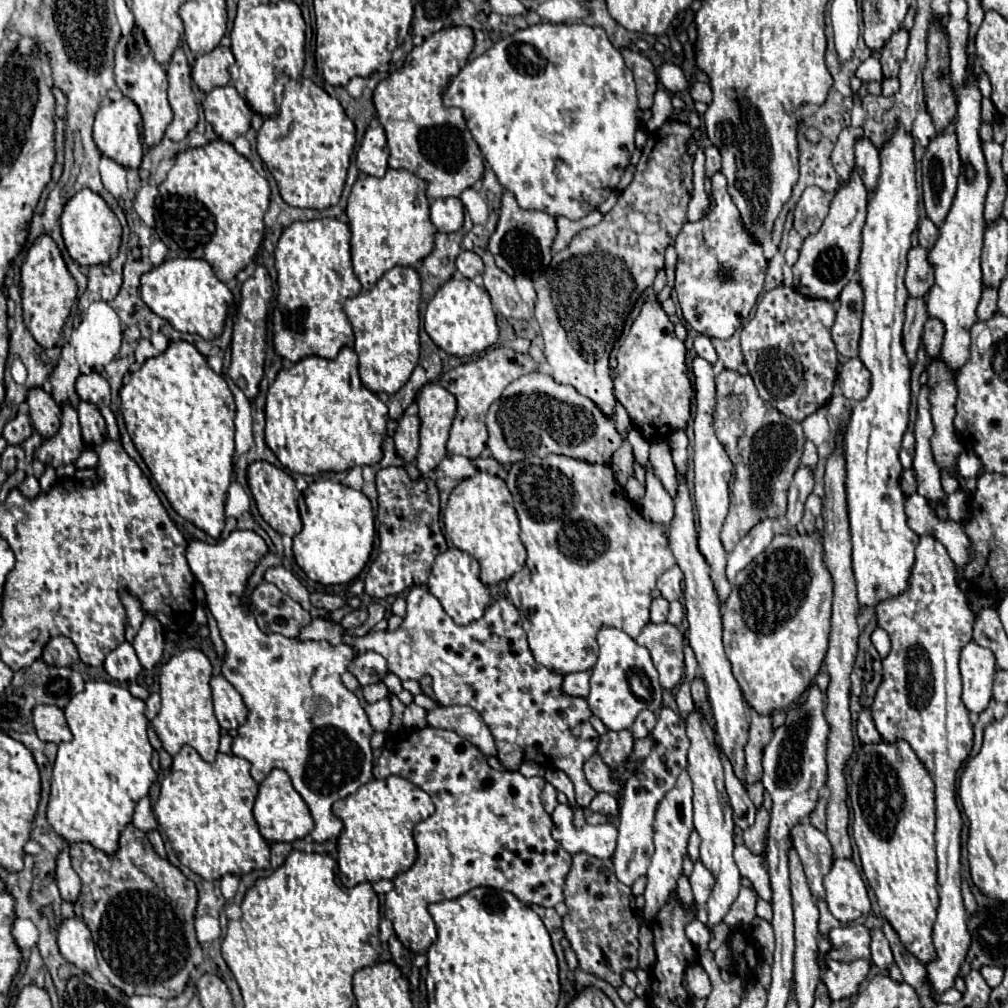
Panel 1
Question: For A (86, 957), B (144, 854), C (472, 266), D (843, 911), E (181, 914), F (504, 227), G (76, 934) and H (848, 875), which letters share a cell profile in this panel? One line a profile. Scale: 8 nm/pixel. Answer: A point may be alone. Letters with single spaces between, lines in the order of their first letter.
A G
B E
C
D H
F

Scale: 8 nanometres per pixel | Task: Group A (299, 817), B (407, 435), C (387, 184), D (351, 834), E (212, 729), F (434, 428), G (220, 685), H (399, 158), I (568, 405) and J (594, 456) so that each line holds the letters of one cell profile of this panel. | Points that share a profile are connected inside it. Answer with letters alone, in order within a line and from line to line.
A
B
C
D
E
F
G
H
I J

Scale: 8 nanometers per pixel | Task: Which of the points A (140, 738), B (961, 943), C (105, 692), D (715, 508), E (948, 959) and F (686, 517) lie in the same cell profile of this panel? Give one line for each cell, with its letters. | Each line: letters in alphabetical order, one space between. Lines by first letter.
A C
B E
D
F

